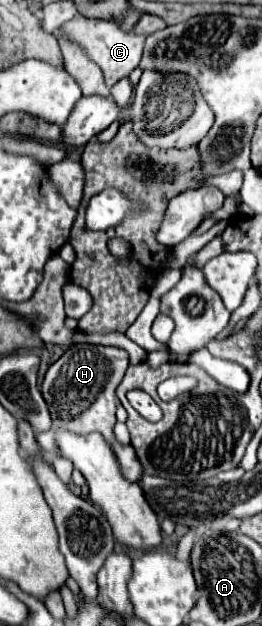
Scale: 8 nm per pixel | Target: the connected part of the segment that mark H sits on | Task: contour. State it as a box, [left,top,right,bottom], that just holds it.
[42,344,142,482]

